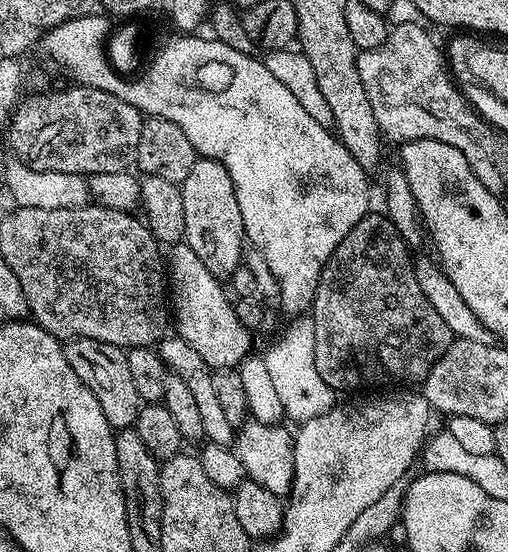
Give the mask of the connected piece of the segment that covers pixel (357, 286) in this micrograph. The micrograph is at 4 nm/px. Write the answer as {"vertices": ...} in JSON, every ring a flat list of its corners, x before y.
{"vertices":[[372,210,367,216,360,219,358,226,354,226,354,230,350,230,350,234,346,234,338,242,334,254,330,254,330,258,324,263,324,269,312,299,310,315,314,322,314,363,318,366,318,374,322,374,322,382,326,382,326,386,330,386,334,390,364,388,367,384,416,386,428,377,434,362,438,362,438,358,442,358,442,354,446,354,446,350,454,339,452,331,450,326,446,326,446,322,442,322,442,318,435,312,434,306,430,306,426,294,422,294,422,286,418,286,414,260,413,257,408,257,408,252,410,252,409,245,405,244,404,239,398,234,398,230,388,221,387,215,383,211]]}

